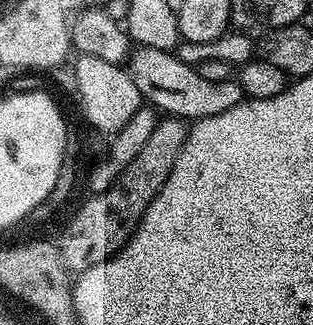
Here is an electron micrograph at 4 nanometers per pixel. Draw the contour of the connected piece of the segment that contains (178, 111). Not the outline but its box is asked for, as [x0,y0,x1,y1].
[129,47,245,121]

